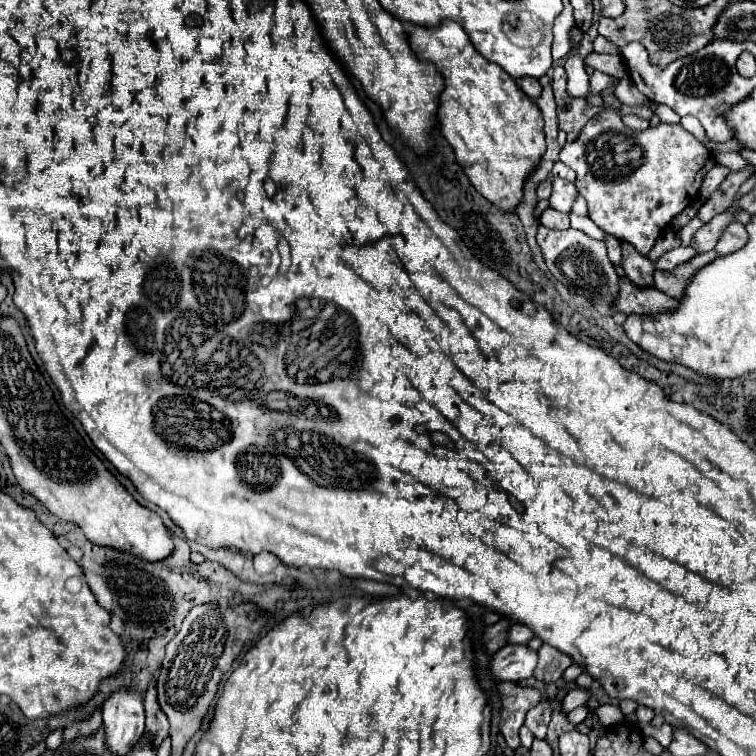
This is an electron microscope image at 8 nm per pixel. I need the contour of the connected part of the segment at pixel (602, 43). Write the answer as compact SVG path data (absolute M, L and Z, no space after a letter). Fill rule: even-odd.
M598 35L596 39L594 39L594 51L596 53L610 53L610 55L622 55L622 49L620 47L616 47L616 45L612 45L612 43L608 43L602 35Z

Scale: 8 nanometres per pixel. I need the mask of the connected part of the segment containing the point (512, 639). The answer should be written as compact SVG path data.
M514 623L508 629L508 643L528 643L532 637L534 637L534 633L526 625Z

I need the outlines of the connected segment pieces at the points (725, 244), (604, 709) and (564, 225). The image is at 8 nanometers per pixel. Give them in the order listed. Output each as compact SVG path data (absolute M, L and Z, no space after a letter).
M732 221L720 235L718 243L716 243L716 251L720 255L730 255L738 249L742 249L748 241L748 233L746 233L746 227L742 223L736 223Z
M602 705L602 707L596 709L596 715L600 717L604 727L620 724L624 719L624 715L620 712L619 707L614 705Z
M548 207L542 215L540 215L540 223L548 229L568 229L570 227L570 221L568 221L568 215L566 213L560 213L552 207Z

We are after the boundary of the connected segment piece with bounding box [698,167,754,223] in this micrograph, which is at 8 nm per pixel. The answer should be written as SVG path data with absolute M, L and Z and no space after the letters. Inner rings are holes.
M746 167L746 169L738 171L738 173L730 173L730 175L720 183L720 187L710 195L710 199L702 205L702 209L698 211L698 217L706 223L706 221L710 221L714 215L724 213L724 211L732 205L736 193L738 193L738 189L740 189L740 185L752 175L752 171L754 171L754 167Z

